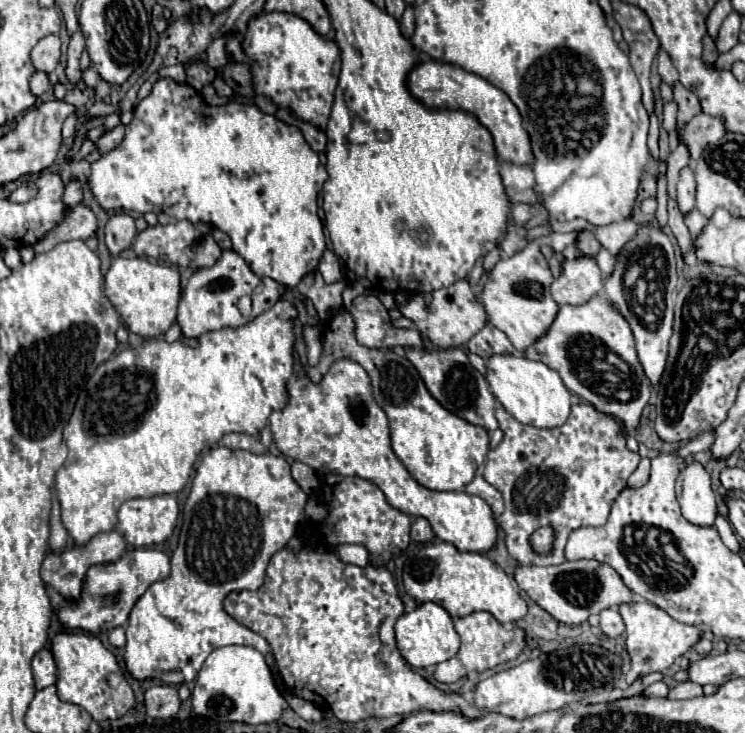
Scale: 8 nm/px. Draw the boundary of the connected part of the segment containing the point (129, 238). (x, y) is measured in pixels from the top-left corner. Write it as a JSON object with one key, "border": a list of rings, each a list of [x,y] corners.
{"border":[[[126,213],[114,215],[106,223],[106,231],[104,233],[106,233],[106,247],[108,247],[108,251],[112,253],[112,257],[118,257],[136,239],[134,219],[130,215],[126,215]]]}

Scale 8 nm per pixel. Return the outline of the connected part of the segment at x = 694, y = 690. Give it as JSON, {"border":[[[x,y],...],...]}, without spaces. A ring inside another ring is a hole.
{"border":[[[694,681],[676,683],[668,693],[670,699],[692,699],[692,697],[700,697],[700,695],[702,695],[702,685],[694,683]]]}

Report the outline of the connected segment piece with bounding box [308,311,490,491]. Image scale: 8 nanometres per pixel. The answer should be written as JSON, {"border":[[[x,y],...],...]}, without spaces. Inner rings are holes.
{"border":[[[340,311],[328,325],[326,333],[324,333],[324,341],[322,341],[324,349],[322,349],[322,357],[320,357],[320,363],[316,367],[308,367],[308,377],[318,383],[324,373],[330,369],[330,365],[336,361],[336,359],[350,359],[350,361],[356,361],[360,363],[366,373],[370,375],[372,379],[372,387],[374,387],[374,399],[378,401],[378,405],[386,411],[388,415],[388,421],[390,421],[390,433],[392,433],[392,449],[396,453],[396,457],[404,463],[404,467],[408,469],[408,473],[424,487],[428,489],[434,489],[434,491],[458,491],[458,489],[464,489],[476,475],[476,469],[484,463],[484,457],[486,453],[490,451],[490,433],[484,429],[484,427],[478,427],[478,425],[472,425],[472,423],[466,423],[466,419],[446,411],[432,395],[430,391],[426,389],[422,377],[418,375],[416,367],[402,355],[394,353],[392,349],[388,347],[382,347],[382,349],[368,349],[368,347],[362,347],[358,341],[356,341],[356,335],[354,335],[354,317],[348,313],[348,311]]]}

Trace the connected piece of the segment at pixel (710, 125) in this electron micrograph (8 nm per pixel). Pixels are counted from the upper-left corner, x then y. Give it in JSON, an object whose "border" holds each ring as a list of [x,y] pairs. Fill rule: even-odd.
{"border":[[[700,113],[696,115],[686,127],[684,127],[684,133],[682,133],[682,141],[686,143],[686,147],[690,149],[690,155],[692,155],[692,161],[696,161],[700,157],[700,153],[704,151],[706,145],[710,143],[716,143],[718,139],[722,139],[722,135],[726,135],[728,129],[726,129],[726,123],[722,123],[722,117],[716,115],[706,115],[706,113]]]}

